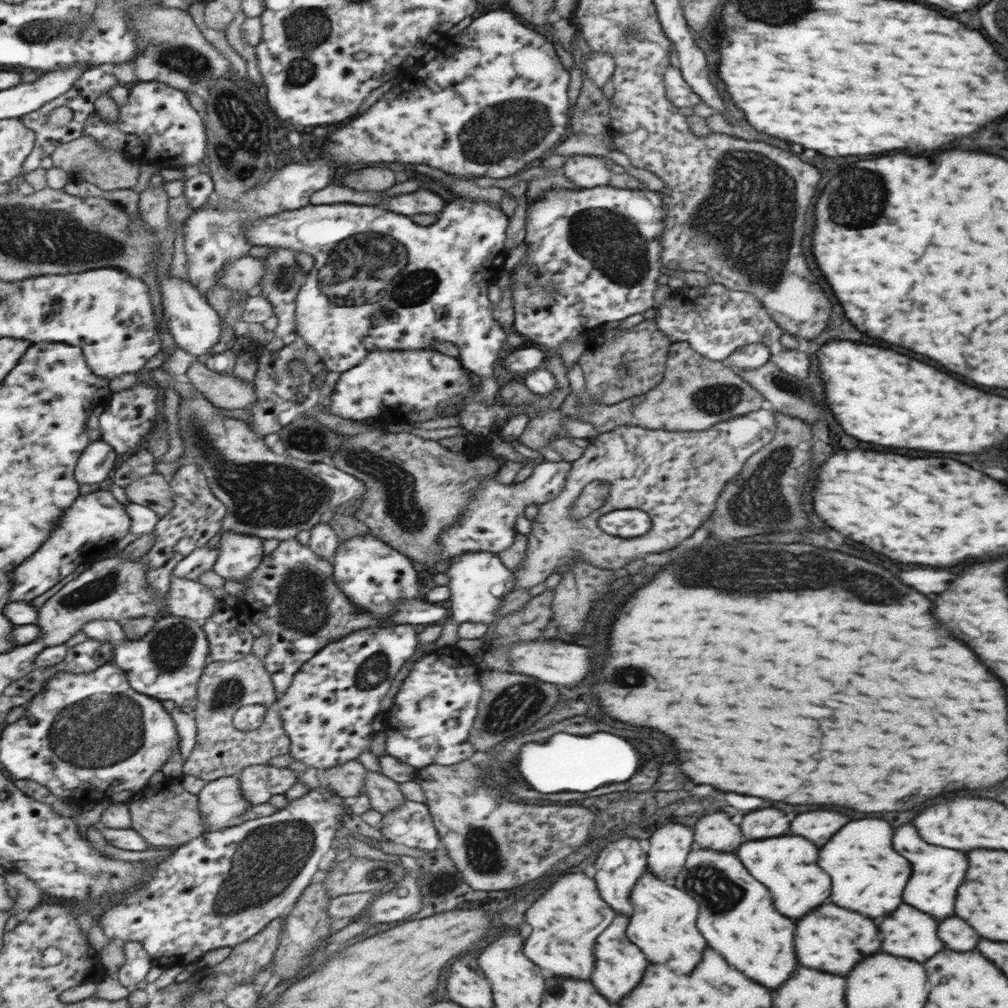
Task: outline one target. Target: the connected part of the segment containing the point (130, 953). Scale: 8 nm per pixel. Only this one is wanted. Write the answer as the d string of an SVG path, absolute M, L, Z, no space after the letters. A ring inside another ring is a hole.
M128 940L123 942L123 945L127 951L127 960L124 968L118 972L119 979L124 987L130 989L142 987L156 962L142 942Z

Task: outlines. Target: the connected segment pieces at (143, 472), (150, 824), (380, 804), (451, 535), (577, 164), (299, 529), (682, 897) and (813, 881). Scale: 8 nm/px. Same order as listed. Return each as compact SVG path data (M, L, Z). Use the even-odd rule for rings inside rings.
M138 451L117 468L114 482L126 488L134 480L140 480L140 478L156 473L156 466L158 466L158 460L151 451Z
M180 779L169 780L168 783L148 785L133 793L130 802L134 817L134 830L140 831L150 843L158 848L174 848L185 846L204 834L210 833L202 817L201 797L184 790Z
M366 770L364 794L370 798L372 808L384 815L390 810L400 808L402 802L406 800L398 784L398 782L386 777L381 772L376 773L372 770Z
M560 461L541 462L536 470L523 482L514 485L500 484L494 482L494 476L490 480L484 480L482 490L478 496L474 496L474 502L467 507L465 516L448 531L443 532L442 559L458 557L467 553L490 552L499 555L508 550L514 544L516 538L516 520L530 504L544 504L550 502L554 496L558 496L566 484L568 472L572 468L572 462Z
M572 155L566 161L562 165L564 175L579 188L606 186L615 175L596 155Z
M192 386L191 397L182 396L180 404L180 418L182 418L182 437L186 439L186 450L180 456L180 466L198 463L208 475L213 494L220 497L229 512L225 519L225 532L235 532L240 535L251 535L262 538L265 542L277 539L288 541L296 539L302 532L312 531L322 524L326 512L335 511L332 505L334 489L328 481L310 471L308 465L300 463L292 455L276 454L264 436L256 433L248 422L238 418L220 416L220 407L212 400Z
M652 872L646 876L646 880L642 880L642 888L638 888L638 896L634 896L634 900L638 900L638 916L632 914L629 918L630 940L634 940L634 944L642 944L642 952L646 952L654 964L666 964L668 968L674 968L674 972L690 974L706 950L706 940L696 928L696 900L686 892L666 884Z
M780 836L770 840L754 840L746 842L742 852L736 852L746 860L746 868L774 892L774 904L778 904L778 912L786 912L790 918L802 918L830 896L830 876L816 866L818 848L804 840L802 836Z

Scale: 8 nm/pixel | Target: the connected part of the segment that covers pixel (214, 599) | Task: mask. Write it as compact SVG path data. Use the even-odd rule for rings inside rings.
M173 578L173 588L165 600L164 614L206 622L216 614L219 591L188 578Z

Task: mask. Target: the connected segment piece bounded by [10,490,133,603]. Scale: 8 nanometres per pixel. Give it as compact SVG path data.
M98 490L80 496L76 503L66 510L51 538L15 570L10 602L36 600L38 596L46 594L48 590L64 582L68 576L72 576L78 570L78 566L105 556L131 532L133 532L133 516L127 510L127 506L114 496L114 492Z

